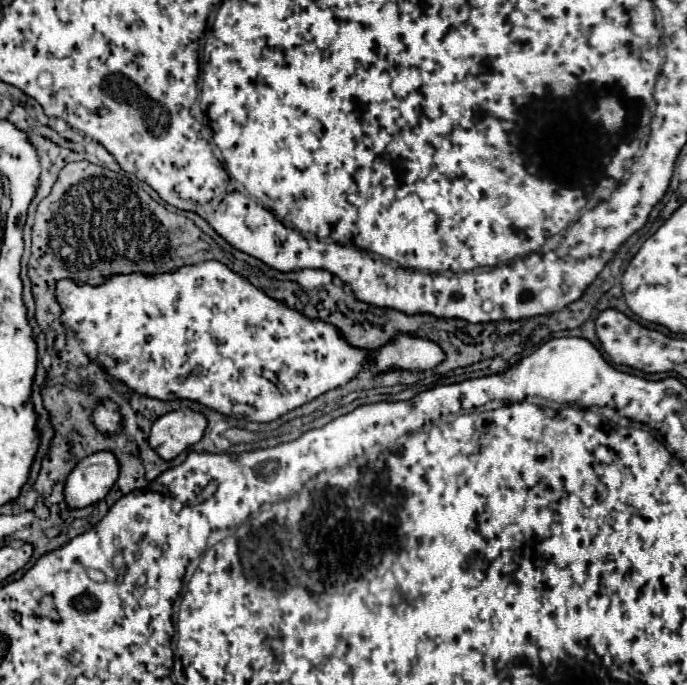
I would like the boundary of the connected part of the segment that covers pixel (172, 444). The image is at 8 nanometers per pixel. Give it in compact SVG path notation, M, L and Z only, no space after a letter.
M178 408L152 424L148 442L164 460L172 460L196 444L204 436L206 426L208 420L202 412Z

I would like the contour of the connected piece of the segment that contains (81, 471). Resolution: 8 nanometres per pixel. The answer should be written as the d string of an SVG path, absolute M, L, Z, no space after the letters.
M94 452L70 472L64 488L68 508L84 508L106 498L120 476L120 464L112 452Z

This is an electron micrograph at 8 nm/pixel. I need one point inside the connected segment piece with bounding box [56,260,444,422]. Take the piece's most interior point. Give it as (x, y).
(204, 333)

